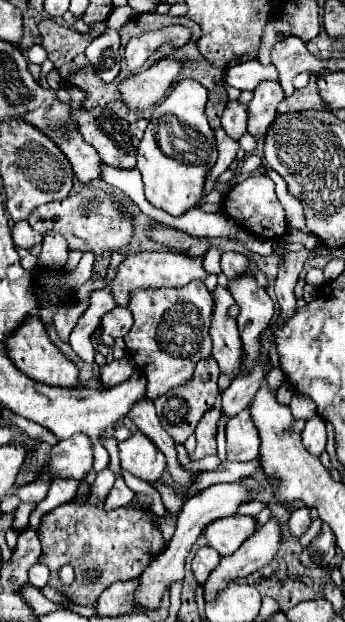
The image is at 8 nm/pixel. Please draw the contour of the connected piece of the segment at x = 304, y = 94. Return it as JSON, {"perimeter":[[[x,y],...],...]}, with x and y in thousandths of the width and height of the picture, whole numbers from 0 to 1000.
{"perimeter":[[[904,117],[899,130],[881,143],[864,143],[841,159],[823,159],[806,172],[806,182],[835,182],[835,178],[893,178],[893,175],[945,175],[951,169],[939,166],[939,159],[928,159],[928,146],[916,140],[928,121],[939,117]]]}

